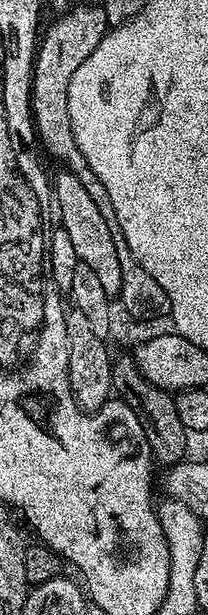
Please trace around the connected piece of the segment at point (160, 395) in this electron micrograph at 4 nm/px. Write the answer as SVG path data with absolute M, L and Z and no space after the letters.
M116 356L111 362L111 388L114 396L120 401L124 401L137 415L141 427L145 431L145 439L151 448L151 456L156 462L159 461L163 467L170 467L179 464L188 456L187 440L189 434L185 426L181 423L181 418L177 416L175 398L166 389L157 387L141 375L141 371L135 365L134 356Z

